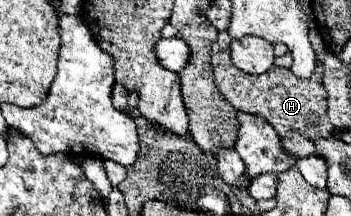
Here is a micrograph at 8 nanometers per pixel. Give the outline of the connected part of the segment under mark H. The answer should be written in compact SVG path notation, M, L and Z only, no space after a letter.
M221 31L211 43L211 63L215 71L215 85L223 97L237 109L253 115L265 117L275 131L285 137L289 131L297 131L301 137L315 143L321 137L331 137L335 133L327 117L327 91L323 87L323 63L317 61L315 73L309 79L299 79L291 69L273 67L261 75L249 75L235 65L231 65L231 37Z

